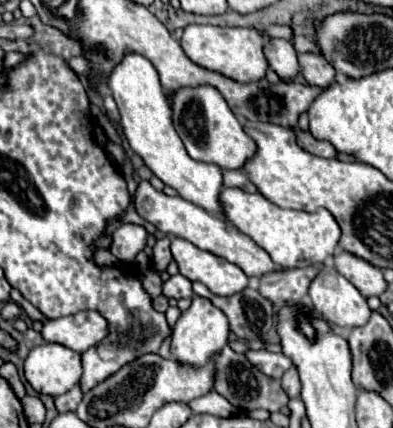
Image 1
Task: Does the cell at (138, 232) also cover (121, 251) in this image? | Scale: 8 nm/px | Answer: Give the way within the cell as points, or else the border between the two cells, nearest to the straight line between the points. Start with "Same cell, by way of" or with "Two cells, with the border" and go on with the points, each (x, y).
Same cell, by way of (133, 246)

